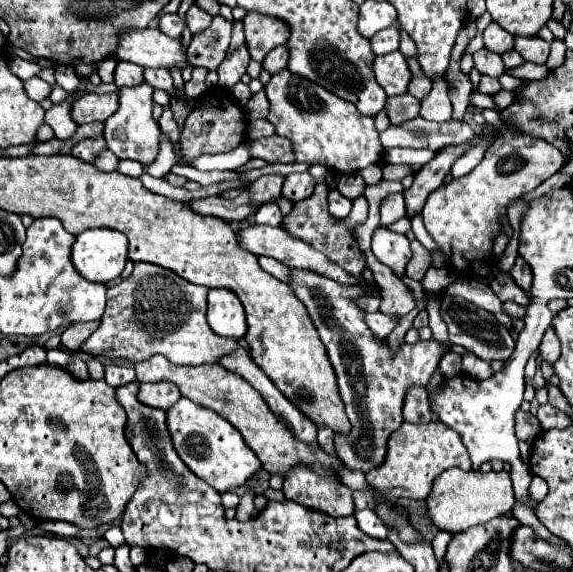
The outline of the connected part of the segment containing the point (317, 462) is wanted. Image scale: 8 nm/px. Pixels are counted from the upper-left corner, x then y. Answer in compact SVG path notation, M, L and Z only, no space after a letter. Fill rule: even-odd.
M151 356L147 360L135 362L135 372L137 372L137 380L139 382L161 382L161 380L169 380L173 384L177 384L181 396L193 400L199 406L211 408L215 410L219 416L223 416L227 422L231 422L243 436L243 440L255 450L257 458L261 460L263 468L269 474L281 474L285 476L287 470L293 464L305 462L311 464L319 474L323 474L325 470L337 470L339 478L351 488L351 490L363 490L367 488L365 484L365 474L363 472L347 472L347 468L343 468L343 464L325 454L321 448L313 450L307 444L295 440L295 436L291 434L289 428L285 428L283 424L277 422L277 418L273 416L273 412L267 408L265 400L259 396L259 392L255 392L255 388L251 388L251 384L247 384L247 380L243 380L241 376L237 376L235 372L219 366L219 364L199 364L199 366L175 366L171 364L165 356Z

